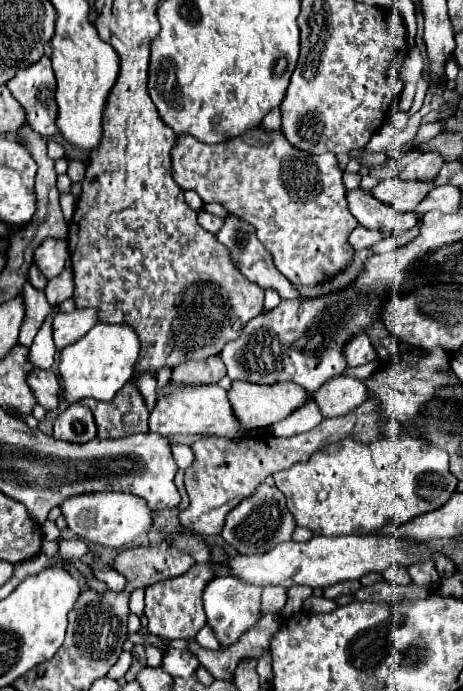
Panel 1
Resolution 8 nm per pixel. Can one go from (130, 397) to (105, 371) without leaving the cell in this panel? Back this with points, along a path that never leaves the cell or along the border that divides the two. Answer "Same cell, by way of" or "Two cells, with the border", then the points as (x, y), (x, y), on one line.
Two cells, with the border (79, 403), (81, 399), (87, 399), (87, 397), (95, 398), (102, 402), (110, 402), (129, 381), (134, 380)

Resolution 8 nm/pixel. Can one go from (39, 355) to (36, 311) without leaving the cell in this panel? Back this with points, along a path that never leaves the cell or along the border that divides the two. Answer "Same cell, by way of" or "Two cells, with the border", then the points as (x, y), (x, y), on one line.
Two cells, with the border (29, 347), (32, 345), (46, 316), (52, 311), (51, 305)

